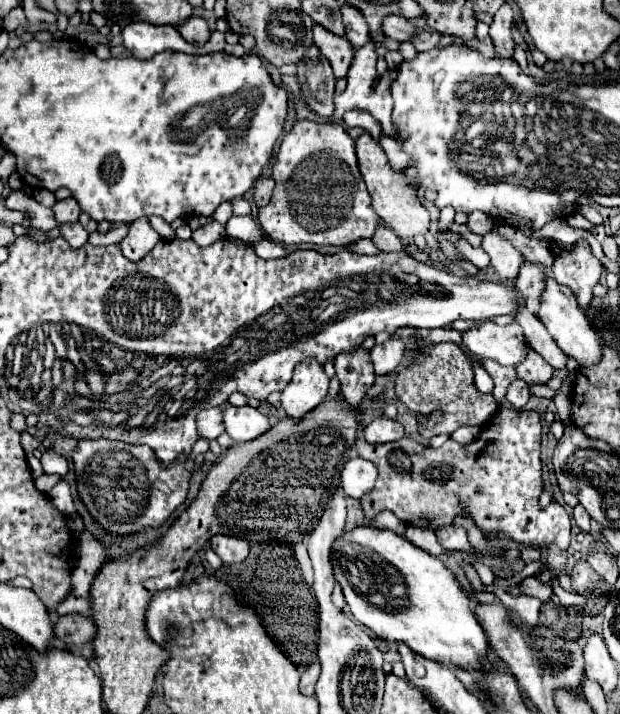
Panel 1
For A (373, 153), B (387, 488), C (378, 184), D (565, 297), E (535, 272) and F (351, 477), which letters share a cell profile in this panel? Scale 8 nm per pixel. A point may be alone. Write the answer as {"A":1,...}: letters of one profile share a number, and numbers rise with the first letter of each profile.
{"A":1,"B":2,"C":1,"D":3,"E":4,"F":5}

